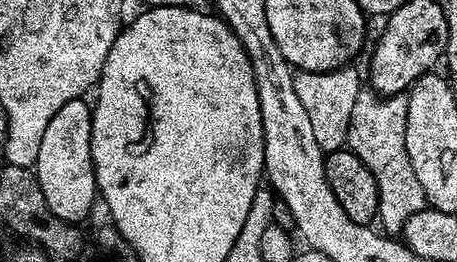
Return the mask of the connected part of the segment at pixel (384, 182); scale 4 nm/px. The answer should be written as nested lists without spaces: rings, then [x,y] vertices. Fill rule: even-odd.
[[[360,88],[357,95],[357,103],[353,103],[353,115],[349,119],[349,131],[347,132],[346,148],[373,171],[373,179],[377,179],[379,188],[379,215],[378,224],[382,232],[387,235],[399,235],[403,232],[403,224],[420,212],[428,208],[425,199],[425,191],[421,191],[421,183],[417,183],[417,175],[413,172],[413,163],[409,163],[409,151],[405,151],[405,119],[409,111],[407,93],[393,94],[391,96],[380,96],[370,88]]]

